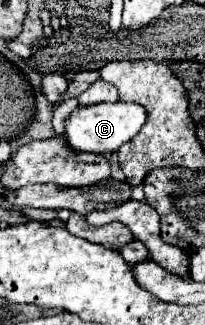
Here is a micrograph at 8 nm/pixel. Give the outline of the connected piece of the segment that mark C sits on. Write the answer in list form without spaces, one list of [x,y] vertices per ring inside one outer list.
[[[116,101],[90,107],[76,107],[76,111],[66,119],[66,139],[74,151],[110,153],[118,151],[118,147],[134,139],[134,135],[138,135],[144,123],[146,123],[146,109],[138,103]]]

